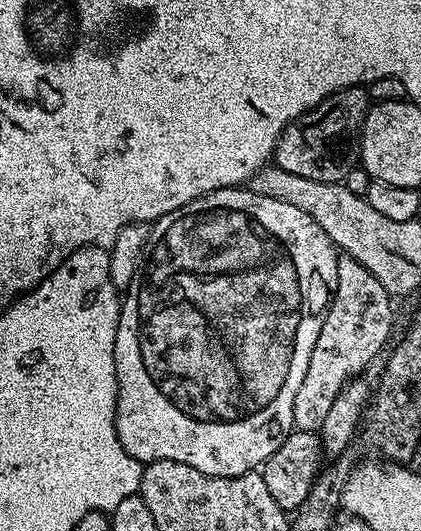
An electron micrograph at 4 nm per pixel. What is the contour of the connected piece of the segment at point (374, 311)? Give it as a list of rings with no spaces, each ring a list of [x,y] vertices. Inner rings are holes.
[[[341,254],[336,264],[338,281],[332,294],[332,304],[324,315],[322,333],[318,333],[318,341],[314,341],[314,353],[310,353],[306,377],[302,377],[302,386],[294,397],[292,425],[297,431],[319,432],[338,393],[342,393],[349,381],[365,374],[364,370],[375,361],[376,354],[389,346],[388,338],[392,335],[394,299],[382,281],[378,281],[366,265],[354,261],[354,257],[349,255]]]

